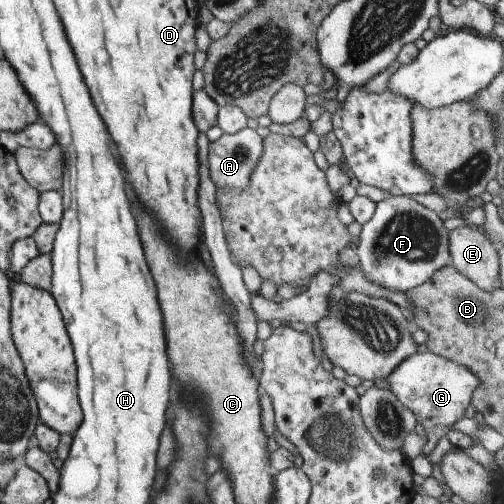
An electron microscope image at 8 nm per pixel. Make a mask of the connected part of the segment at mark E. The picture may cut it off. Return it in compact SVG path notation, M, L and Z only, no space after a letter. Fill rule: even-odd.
M465 225L448 231L449 264L484 291L499 285L496 251L481 229Z

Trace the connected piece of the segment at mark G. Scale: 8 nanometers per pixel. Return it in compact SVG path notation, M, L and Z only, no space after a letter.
M429 351L415 353L402 360L382 380L387 382L387 390L413 413L416 422L423 427L426 442L420 452L424 455L433 450L439 438L445 436L456 420L464 417L464 410L480 383L479 379L464 366Z

